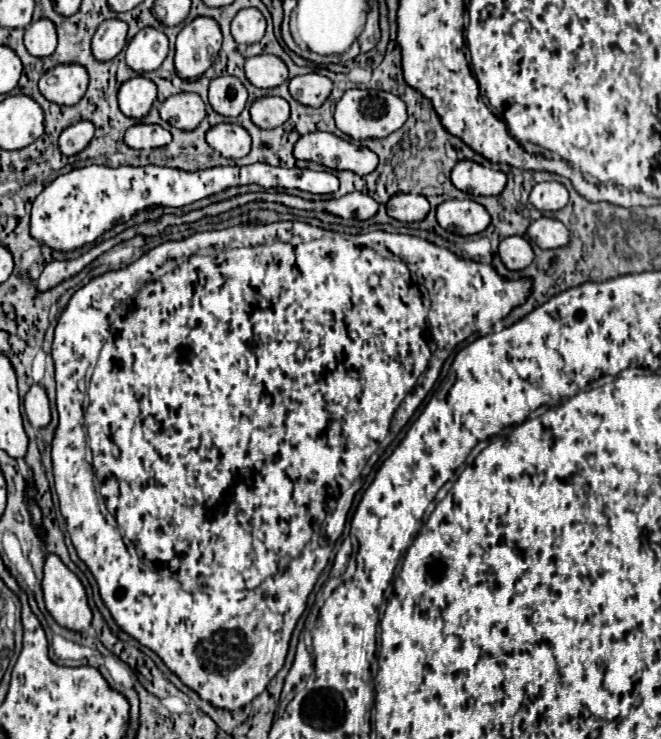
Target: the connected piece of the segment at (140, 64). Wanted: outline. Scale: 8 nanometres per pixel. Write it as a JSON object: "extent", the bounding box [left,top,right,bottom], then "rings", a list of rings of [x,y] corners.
{"extent":[126,26,168,74],"rings":[[[152,26],[142,28],[126,48],[126,64],[142,74],[156,70],[168,56],[168,36]]]}

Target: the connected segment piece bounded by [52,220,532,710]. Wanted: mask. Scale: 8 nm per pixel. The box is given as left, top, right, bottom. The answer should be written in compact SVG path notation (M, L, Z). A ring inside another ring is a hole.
M288 220L288 222L270 222L270 224L258 224L258 222L242 222L238 226L232 228L224 228L224 230L208 230L208 232L196 232L188 238L182 240L168 240L156 248L152 248L150 252L146 252L144 256L140 256L136 262L128 264L126 268L120 270L110 270L104 272L96 278L92 278L86 286L82 286L80 290L76 290L68 302L68 306L64 308L62 316L58 318L54 331L54 344L52 344L52 358L54 358L55 381L56 381L56 406L58 406L58 428L52 440L52 464L54 464L54 482L56 482L56 492L58 492L58 500L60 500L60 512L68 522L68 534L70 540L80 556L80 560L84 560L84 564L90 568L90 572L94 574L96 582L98 582L98 590L100 596L104 600L104 604L108 606L110 614L114 616L116 624L130 636L134 636L142 646L148 646L150 650L154 650L164 662L166 666L194 692L200 694L200 698L208 700L212 706L216 708L226 708L226 710L238 710L242 706L246 706L248 702L252 702L258 694L262 694L268 686L268 682L280 672L280 668L284 666L286 654L288 654L288 644L292 638L292 632L296 628L298 618L302 616L302 612L306 610L306 602L308 596L320 576L320 572L326 568L332 548L336 544L336 540L340 538L342 530L344 530L347 515L352 505L355 494L362 487L363 481L360 478L364 466L368 464L370 456L376 452L378 444L388 436L388 426L390 420L396 418L396 410L400 412L398 418L410 418L414 414L414 410L418 408L418 404L426 398L426 392L430 392L430 388L434 386L436 378L440 376L442 364L446 362L446 358L450 356L450 352L464 342L466 338L470 338L476 332L486 334L496 322L504 320L516 306L522 306L528 296L532 294L532 280L530 278L520 278L520 280L508 280L504 276L500 276L496 272L496 268L492 264L482 264L482 262L474 262L474 260L466 260L456 256L454 252L450 252L448 248L436 246L424 238L418 236L410 236L410 234L388 234L388 232L370 232L370 234L346 234L346 232L334 232L334 230L324 230L320 226L312 226L306 222L298 222L298 220ZM430 314L436 314L436 326L430 322ZM90 444L92 450L92 464L86 464L86 446ZM96 484L100 490L100 496L106 502L108 512L114 516L116 526L110 526L106 522L106 518L102 516L100 508L98 508L98 498L96 498Z

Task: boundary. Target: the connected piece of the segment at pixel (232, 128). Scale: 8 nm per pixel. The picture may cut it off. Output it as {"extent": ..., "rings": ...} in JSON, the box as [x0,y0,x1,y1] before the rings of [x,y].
{"extent":[206,122,250,158],"rings":[[[230,122],[208,128],[206,142],[226,158],[242,158],[250,152],[250,134],[242,126]]]}

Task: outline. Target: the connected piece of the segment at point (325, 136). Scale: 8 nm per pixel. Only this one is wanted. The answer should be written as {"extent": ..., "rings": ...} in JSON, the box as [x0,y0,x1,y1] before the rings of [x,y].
{"extent":[294,132,378,176],"rings":[[[308,132],[300,136],[294,146],[294,156],[298,160],[312,160],[326,168],[352,170],[360,176],[366,176],[378,164],[378,156],[370,148],[356,146],[330,132]]]}

